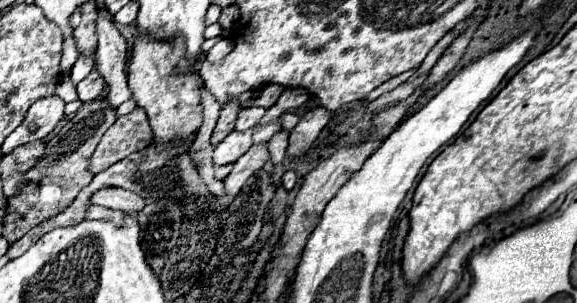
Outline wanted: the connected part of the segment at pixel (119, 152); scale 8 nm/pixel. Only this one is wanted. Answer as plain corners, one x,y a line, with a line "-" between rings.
136,108
134,112
120,116
116,124
108,130
108,134
104,134
102,150
94,152
88,170
92,174
98,174
116,164
118,160
124,160
132,152
144,150
148,144
152,144
148,116
142,108

